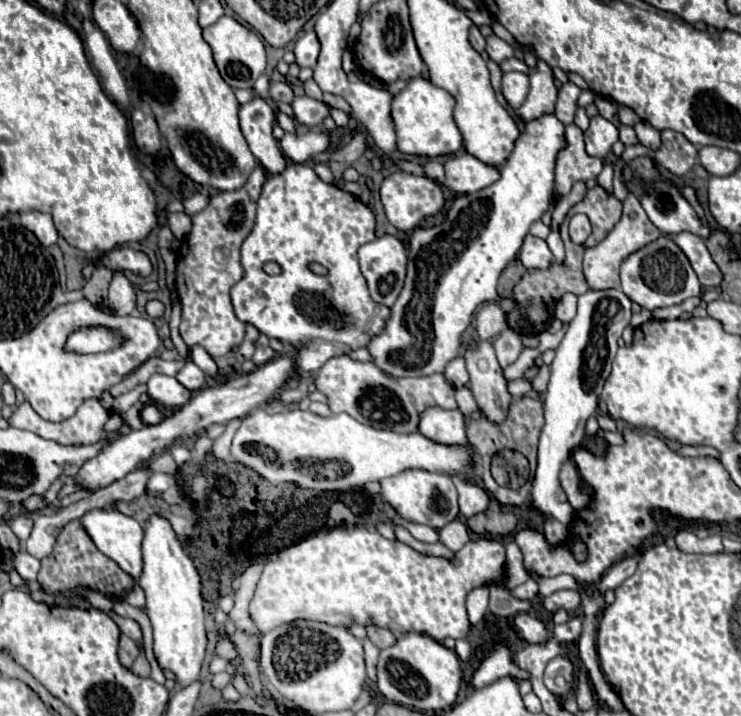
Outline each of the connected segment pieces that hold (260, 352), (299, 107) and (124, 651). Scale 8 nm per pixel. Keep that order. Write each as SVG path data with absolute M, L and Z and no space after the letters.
M258 345L256 347L256 351L253 355L252 360L256 364L256 366L259 367L274 358L275 356L276 353L269 346Z
M299 96L299 98L295 98L293 110L295 110L297 120L299 120L303 126L309 126L309 128L323 124L323 120L331 114L331 112L329 112L329 106L327 106L325 102L313 100L313 98L309 98L309 96Z
M121 638L119 640L119 660L125 668L131 668L135 658L139 656L139 648L131 638Z

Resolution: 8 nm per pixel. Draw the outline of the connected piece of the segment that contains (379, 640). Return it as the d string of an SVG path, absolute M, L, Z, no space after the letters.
M367 624L365 630L367 630L369 640L371 640L377 648L387 648L387 646L391 646L391 644L395 642L393 632L389 632L389 630L385 630L385 628L379 628L379 626L375 626L375 624Z

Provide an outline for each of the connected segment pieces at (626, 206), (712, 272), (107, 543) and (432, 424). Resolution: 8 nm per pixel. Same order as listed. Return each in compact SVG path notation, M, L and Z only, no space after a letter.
M629 190L627 198L623 200L623 214L621 220L617 222L617 226L611 230L611 234L599 242L593 248L585 250L585 258L583 258L583 274L587 280L587 286L591 290L607 290L607 288L619 288L619 264L633 252L637 252L639 248L643 248L645 244L657 240L659 236L663 236L647 218L645 210L639 204L639 198Z
M679 232L673 236L675 244L685 252L685 256L689 258L695 274L699 276L701 286L711 288L711 286L719 286L721 284L721 270L717 268L717 264L713 262L705 240L697 234L689 234L689 232Z
M97 508L97 510L89 510L79 518L83 530L89 534L89 538L93 540L93 544L111 560L115 560L131 578L133 578L133 588L131 594L125 598L125 602L129 602L131 606L143 606L145 604L145 594L139 588L137 580L141 574L141 542L143 542L143 528L135 518L129 518L125 514L121 514L119 510L113 508Z
M427 408L421 414L419 430L425 438L447 444L447 446L469 446L465 434L465 418L459 410L441 410L441 408Z

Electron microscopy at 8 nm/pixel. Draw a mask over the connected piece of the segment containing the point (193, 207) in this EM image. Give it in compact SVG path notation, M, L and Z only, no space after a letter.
M193 194L191 198L187 198L187 200L183 200L183 212L185 214L197 214L197 212L201 212L205 206L207 206L207 202L209 202L209 196L207 194Z

